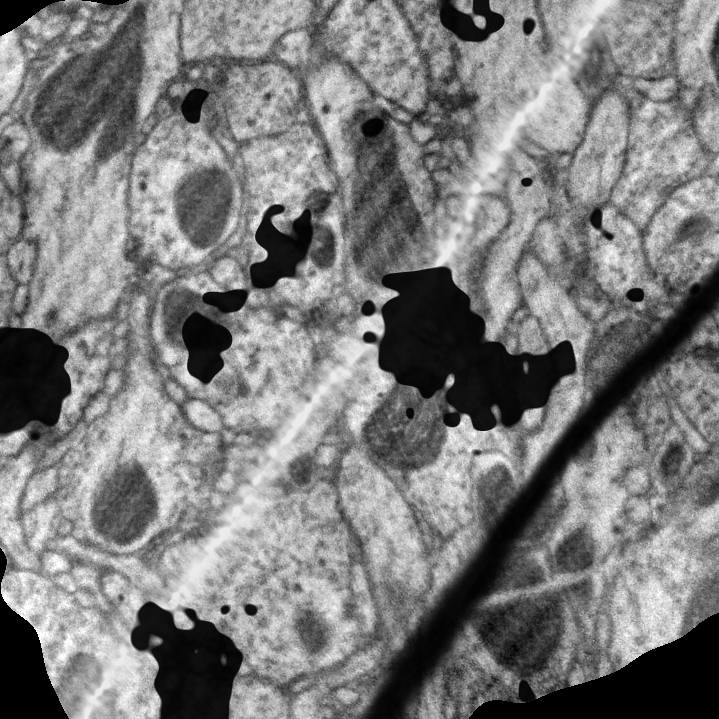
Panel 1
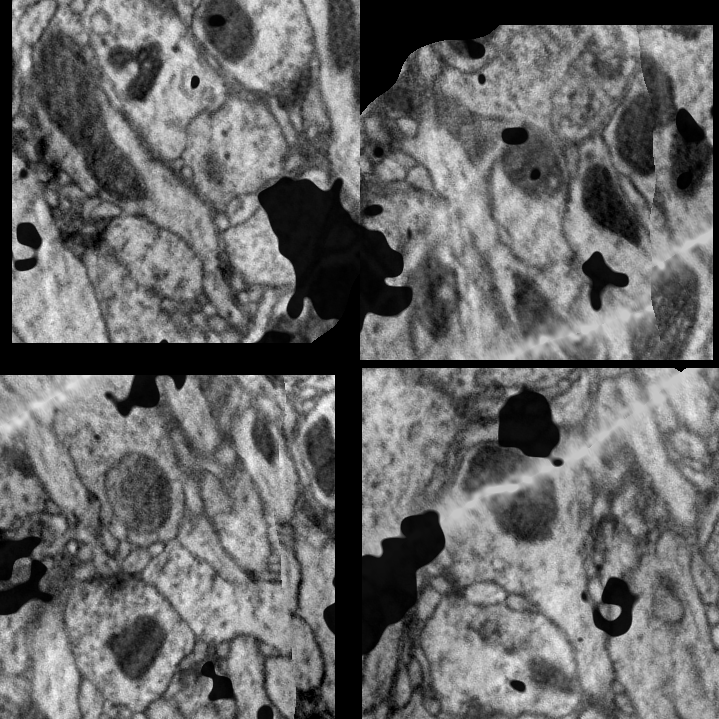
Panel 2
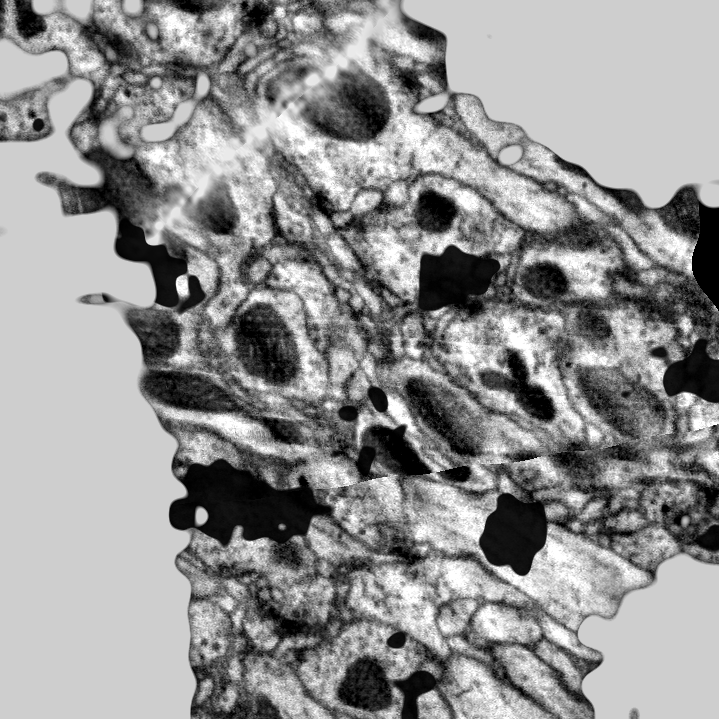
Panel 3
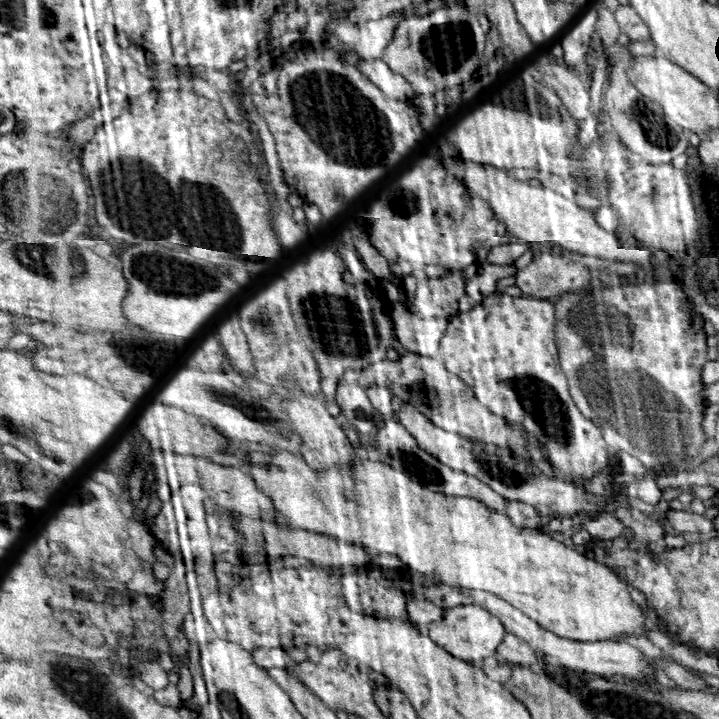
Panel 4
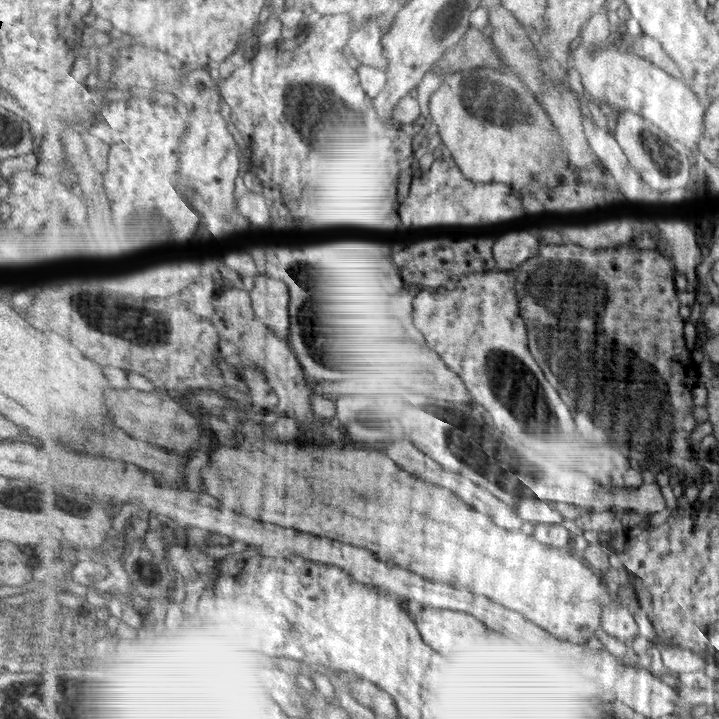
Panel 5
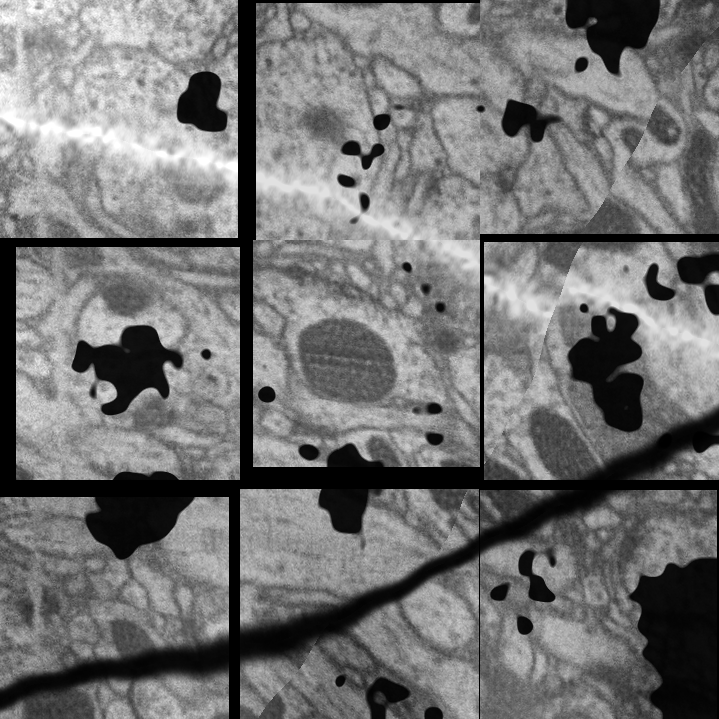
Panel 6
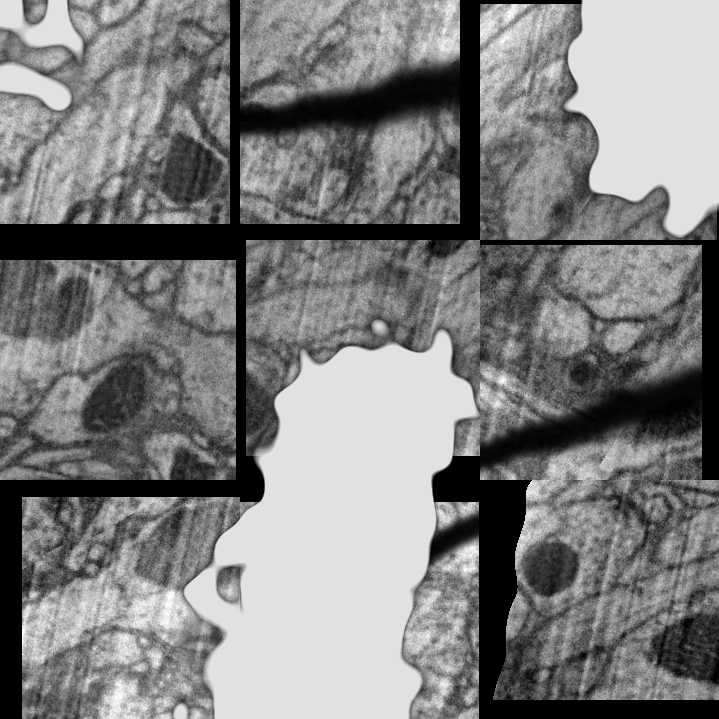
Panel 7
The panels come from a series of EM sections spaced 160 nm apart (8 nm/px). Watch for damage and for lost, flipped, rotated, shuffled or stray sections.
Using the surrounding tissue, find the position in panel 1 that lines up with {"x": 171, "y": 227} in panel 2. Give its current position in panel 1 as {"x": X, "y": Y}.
{"x": 351, "y": 68}

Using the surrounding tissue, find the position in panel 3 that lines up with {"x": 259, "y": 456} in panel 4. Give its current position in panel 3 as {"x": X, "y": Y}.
{"x": 243, "y": 456}

